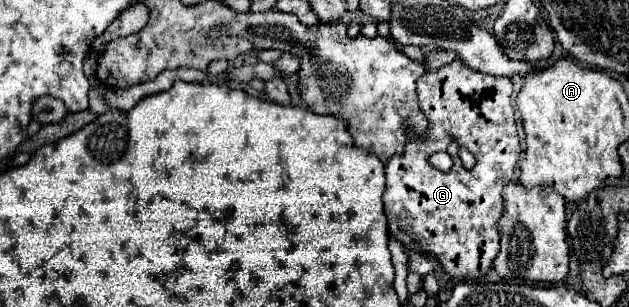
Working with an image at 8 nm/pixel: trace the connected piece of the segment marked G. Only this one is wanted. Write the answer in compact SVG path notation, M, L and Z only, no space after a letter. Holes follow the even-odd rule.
M459 59L433 73L423 73L417 79L419 107L429 121L427 139L407 139L403 155L393 155L387 161L387 189L383 193L385 215L389 221L389 233L405 249L419 251L437 257L443 271L457 279L485 277L491 269L495 255L499 253L497 221L503 211L503 187L511 181L515 163L519 159L519 137L511 107L511 81L495 75L483 75L465 67ZM465 147L477 159L473 169L465 169L459 159L459 149ZM435 151L445 151L453 159L453 167L443 173L435 169L427 159Z

